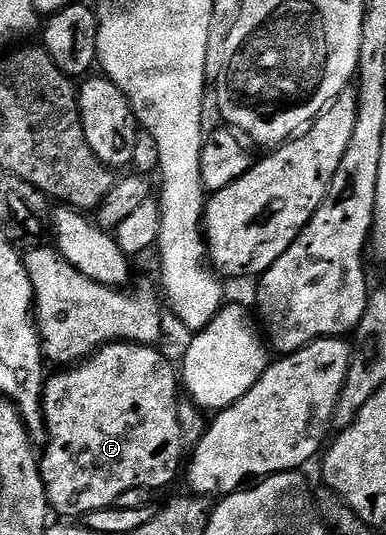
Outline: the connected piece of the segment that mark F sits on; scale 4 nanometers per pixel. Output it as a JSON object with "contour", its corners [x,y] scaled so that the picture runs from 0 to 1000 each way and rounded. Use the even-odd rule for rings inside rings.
{"contour":[[[272,641],[244,664],[228,664],[223,671],[153,690],[142,703],[124,707],[111,720],[111,794],[117,800],[117,830],[122,837],[106,843],[101,858],[101,882],[117,907],[122,923],[122,946],[135,957],[142,955],[153,966],[212,966],[236,955],[295,948],[308,938],[313,921],[334,921],[334,914],[378,910],[433,910],[453,895],[453,886],[466,886],[469,867],[479,858],[474,836],[474,796],[464,793],[464,755],[469,751],[469,716],[459,707],[459,693],[443,688],[443,679],[412,658],[415,650],[402,645],[373,645],[368,641]]]}

